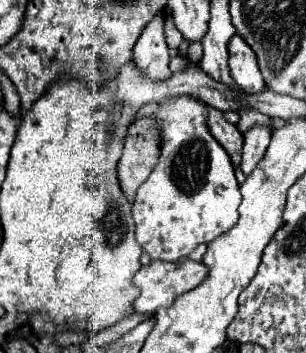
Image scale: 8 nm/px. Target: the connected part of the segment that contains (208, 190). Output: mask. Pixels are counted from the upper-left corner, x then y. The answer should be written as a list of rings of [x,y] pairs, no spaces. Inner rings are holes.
[[[192,96],[166,98],[158,104],[162,154],[148,180],[138,188],[132,216],[142,250],[152,260],[176,262],[186,258],[198,244],[216,240],[238,222],[242,194],[226,150],[208,132],[206,106]]]

